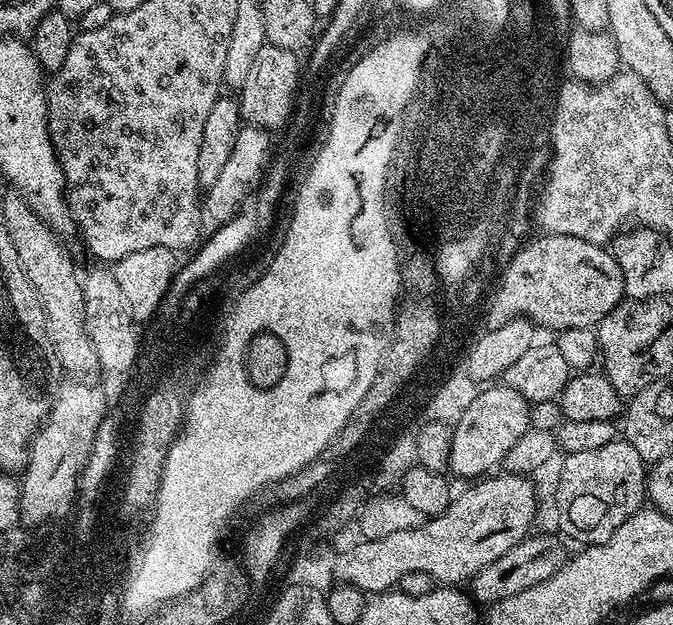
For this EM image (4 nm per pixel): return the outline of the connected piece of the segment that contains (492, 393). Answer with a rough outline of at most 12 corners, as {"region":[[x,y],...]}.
{"region":[[480,390],[453,430],[451,475],[484,478],[529,430],[525,396]]}

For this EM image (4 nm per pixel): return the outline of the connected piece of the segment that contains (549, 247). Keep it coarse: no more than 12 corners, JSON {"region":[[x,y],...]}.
{"region":[[547,234],[503,269],[498,314],[556,334],[625,299],[607,247]]}

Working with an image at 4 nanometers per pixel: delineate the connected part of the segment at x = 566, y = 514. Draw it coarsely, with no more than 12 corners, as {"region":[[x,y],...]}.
{"region":[[623,438],[567,453],[559,531],[606,542],[645,503],[646,461]]}

